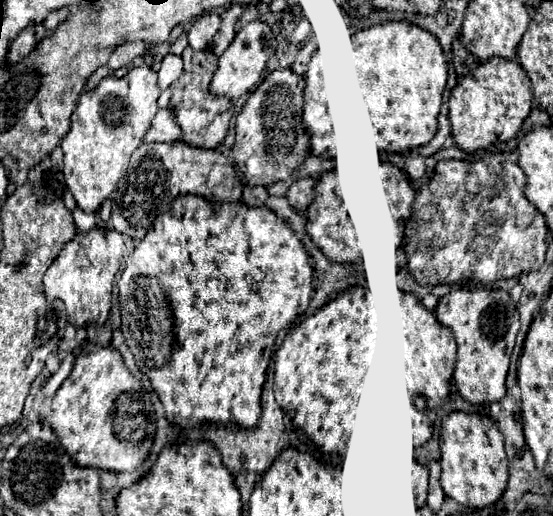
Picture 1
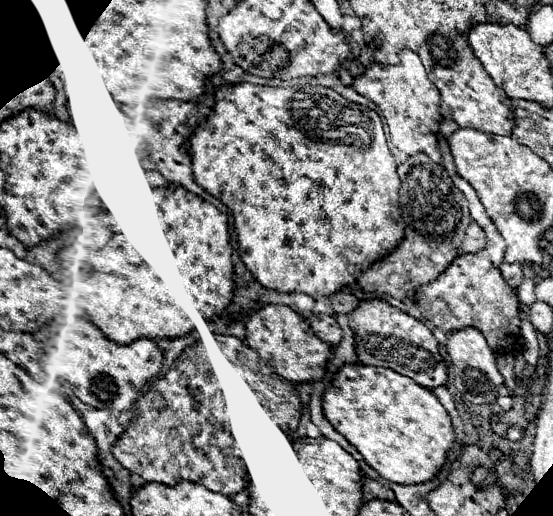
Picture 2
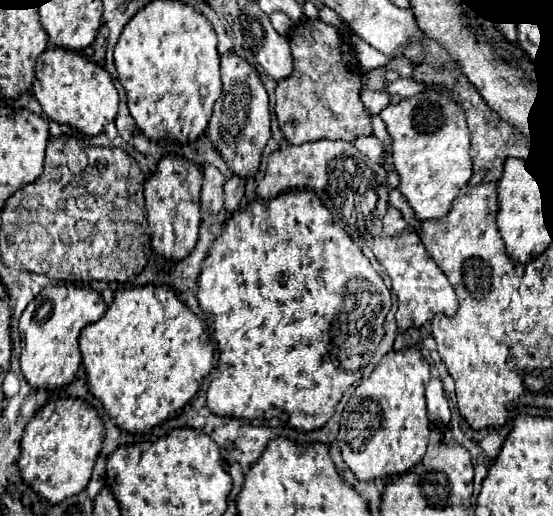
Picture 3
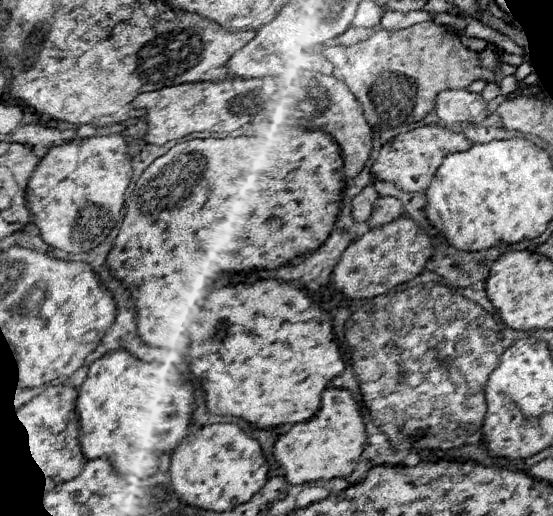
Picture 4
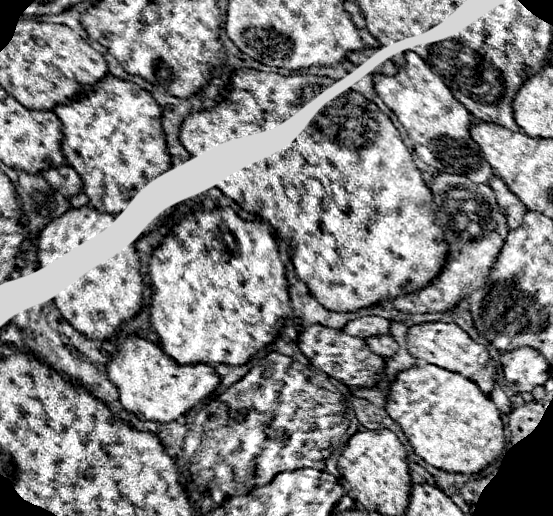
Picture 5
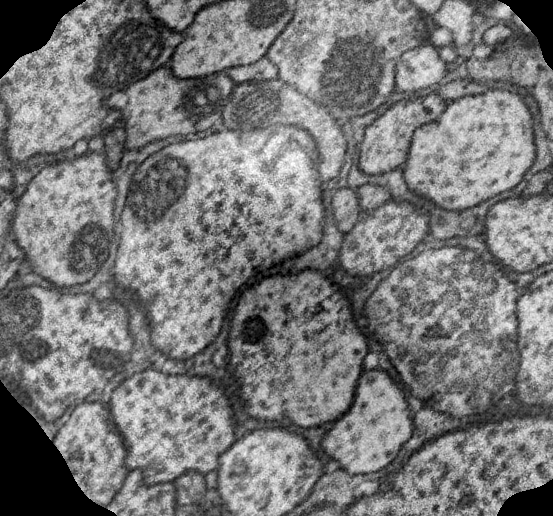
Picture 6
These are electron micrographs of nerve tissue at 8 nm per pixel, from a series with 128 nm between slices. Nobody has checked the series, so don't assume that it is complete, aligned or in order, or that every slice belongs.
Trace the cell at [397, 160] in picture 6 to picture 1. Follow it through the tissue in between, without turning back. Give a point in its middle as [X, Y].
[269, 126]

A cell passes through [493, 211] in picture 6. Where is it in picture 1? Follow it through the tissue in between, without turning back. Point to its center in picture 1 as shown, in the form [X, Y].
[489, 105]

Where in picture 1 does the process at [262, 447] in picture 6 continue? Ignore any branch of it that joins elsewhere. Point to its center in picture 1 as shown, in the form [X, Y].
[474, 463]

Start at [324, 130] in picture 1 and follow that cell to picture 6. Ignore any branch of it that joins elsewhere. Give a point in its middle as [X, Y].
[480, 146]

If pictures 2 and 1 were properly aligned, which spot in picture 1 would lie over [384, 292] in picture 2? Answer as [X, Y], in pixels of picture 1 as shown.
[229, 168]

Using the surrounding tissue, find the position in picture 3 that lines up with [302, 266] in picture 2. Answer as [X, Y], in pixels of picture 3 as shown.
[230, 258]

